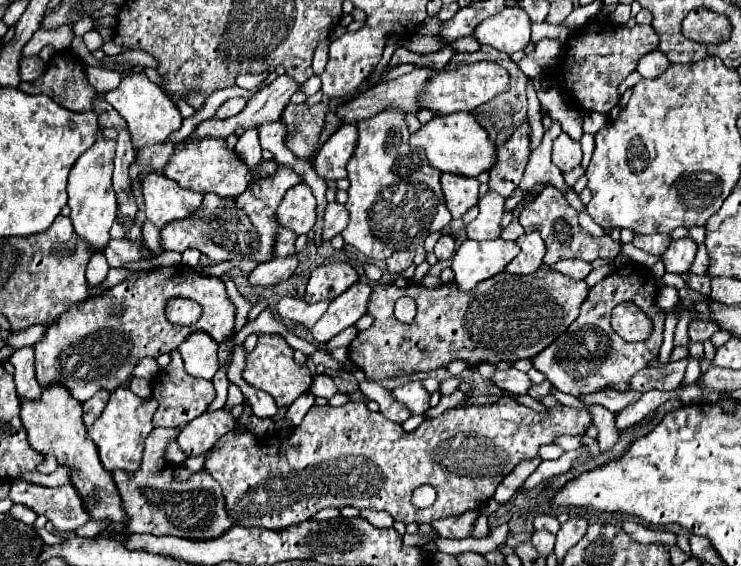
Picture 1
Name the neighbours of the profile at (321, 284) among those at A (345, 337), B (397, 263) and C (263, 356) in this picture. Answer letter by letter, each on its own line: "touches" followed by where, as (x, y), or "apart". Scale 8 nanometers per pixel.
A: apart
B: apart
C: apart

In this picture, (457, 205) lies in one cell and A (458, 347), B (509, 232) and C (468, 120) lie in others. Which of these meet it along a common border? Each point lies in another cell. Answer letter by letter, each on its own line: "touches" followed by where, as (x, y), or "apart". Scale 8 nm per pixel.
A: apart
B: apart
C: touches (459, 174)

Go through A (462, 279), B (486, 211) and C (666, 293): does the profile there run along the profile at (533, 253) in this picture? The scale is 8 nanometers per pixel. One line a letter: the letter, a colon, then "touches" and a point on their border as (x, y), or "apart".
A: touches (514, 257)
B: apart
C: apart

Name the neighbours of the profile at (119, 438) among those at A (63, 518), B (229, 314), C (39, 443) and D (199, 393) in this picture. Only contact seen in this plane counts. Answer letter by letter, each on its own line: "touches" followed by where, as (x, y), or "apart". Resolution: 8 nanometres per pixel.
A: apart
B: touches (118, 387)
C: touches (97, 451)
D: touches (154, 411)

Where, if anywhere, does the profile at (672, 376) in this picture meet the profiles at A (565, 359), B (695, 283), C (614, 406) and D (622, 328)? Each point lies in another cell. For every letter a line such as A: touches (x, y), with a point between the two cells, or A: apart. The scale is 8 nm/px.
A: touches (634, 375)
B: apart
C: touches (636, 390)
D: apart

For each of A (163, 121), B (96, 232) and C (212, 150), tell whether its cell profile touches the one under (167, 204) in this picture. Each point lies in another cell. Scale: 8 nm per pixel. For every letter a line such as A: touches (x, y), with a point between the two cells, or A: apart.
A: apart
B: apart
C: touches (179, 184)

